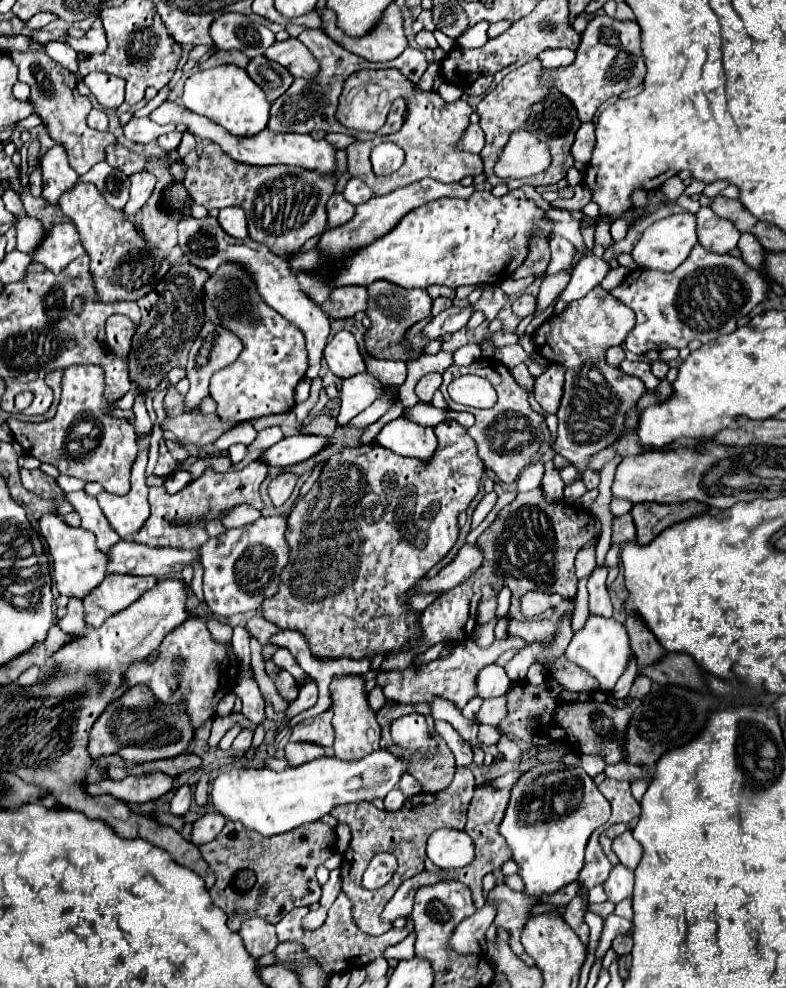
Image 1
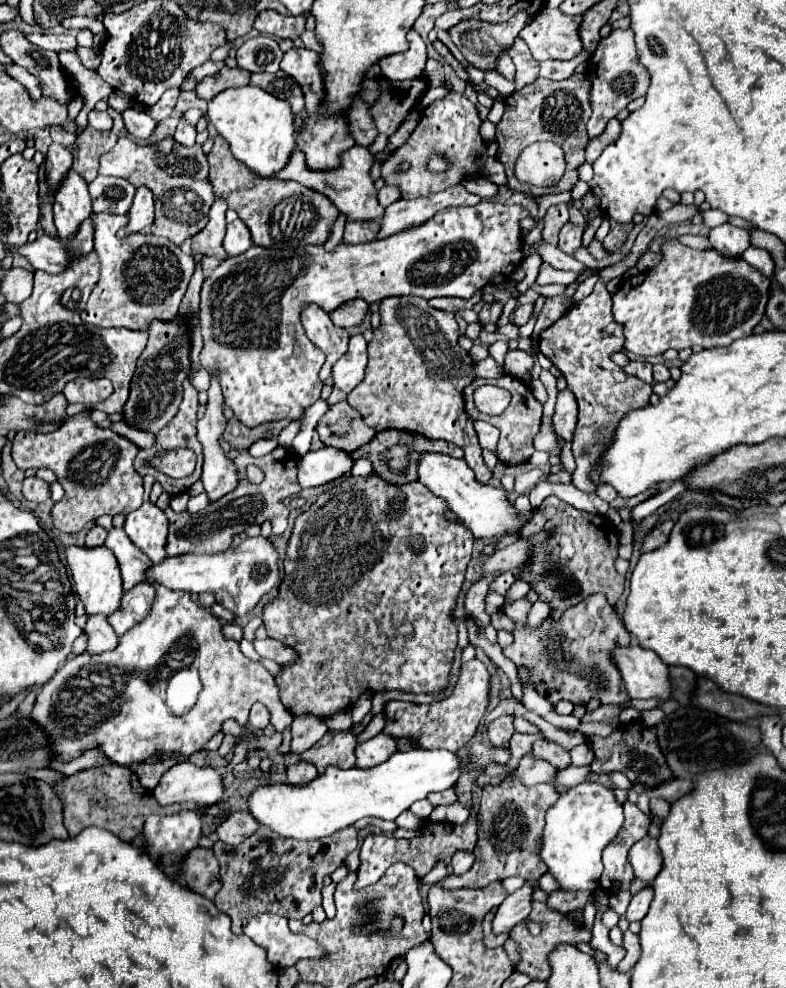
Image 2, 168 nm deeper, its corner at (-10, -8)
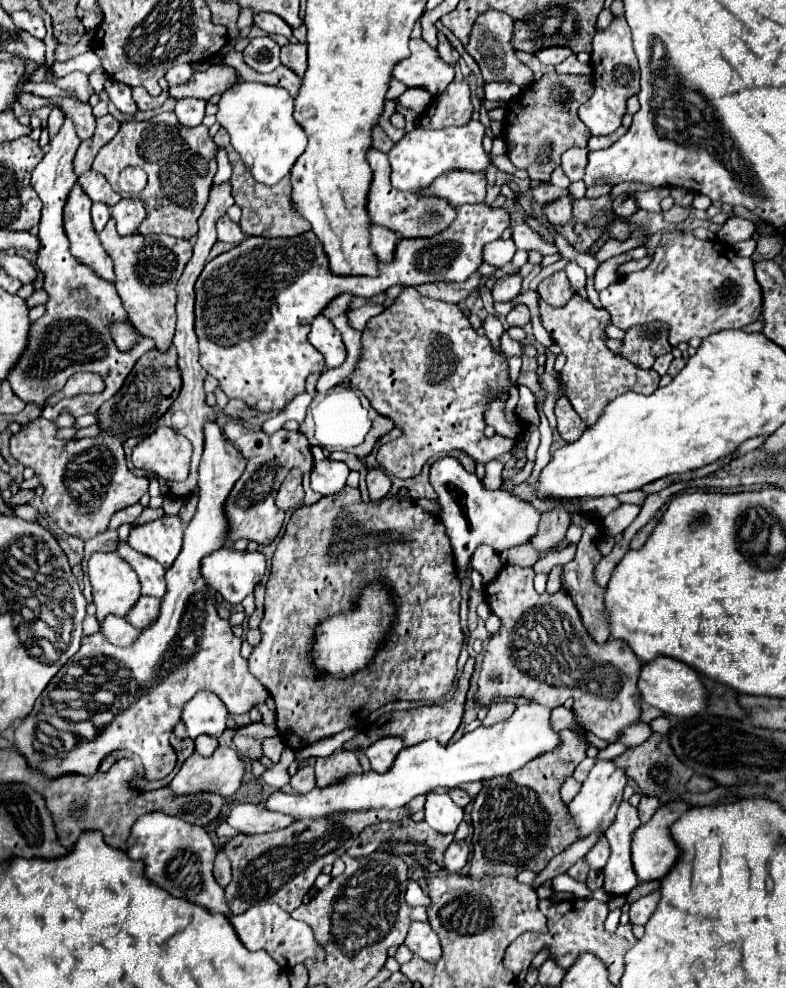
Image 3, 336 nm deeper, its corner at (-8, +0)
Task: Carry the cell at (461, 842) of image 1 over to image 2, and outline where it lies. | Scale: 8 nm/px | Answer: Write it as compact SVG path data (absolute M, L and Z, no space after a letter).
M456 852L456 854L452 856L452 872L454 872L456 876L468 872L472 864L474 864L474 854L472 854L472 852Z

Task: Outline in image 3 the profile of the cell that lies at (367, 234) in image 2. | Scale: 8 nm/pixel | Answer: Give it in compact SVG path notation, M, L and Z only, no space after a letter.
M372 224L370 226L370 246L380 262L392 260L392 246L396 246L396 234L384 226Z

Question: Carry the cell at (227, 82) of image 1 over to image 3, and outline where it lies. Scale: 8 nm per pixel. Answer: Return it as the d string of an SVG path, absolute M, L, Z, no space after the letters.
M240 80L220 96L216 106L216 118L206 115L202 123L209 128L218 122L228 130L232 148L240 154L256 182L270 186L290 174L294 162L306 150L306 132L296 124L292 116L294 98L284 88Z

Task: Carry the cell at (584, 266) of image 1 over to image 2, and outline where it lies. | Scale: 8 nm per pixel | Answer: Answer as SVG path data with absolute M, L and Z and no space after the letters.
M524 242L524 246L522 246L522 262L530 256L530 250L536 250L544 262L548 262L550 266L554 266L558 270L574 270L574 272L584 270L584 264L580 264L572 256L566 256L558 246L552 246L552 244L546 244L546 242L538 242L536 246L530 246L528 242Z

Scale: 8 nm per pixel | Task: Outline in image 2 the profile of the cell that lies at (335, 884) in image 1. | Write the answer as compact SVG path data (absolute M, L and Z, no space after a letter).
M334 882L330 886L324 886L322 888L322 906L324 906L328 918L334 916L334 890L336 890L336 884Z

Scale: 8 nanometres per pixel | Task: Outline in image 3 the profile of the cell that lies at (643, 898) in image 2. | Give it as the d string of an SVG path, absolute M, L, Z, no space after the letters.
M650 892L650 894L642 896L642 898L638 898L638 900L630 906L630 922L644 926L644 924L648 922L648 918L652 916L658 900L660 900L660 892Z

